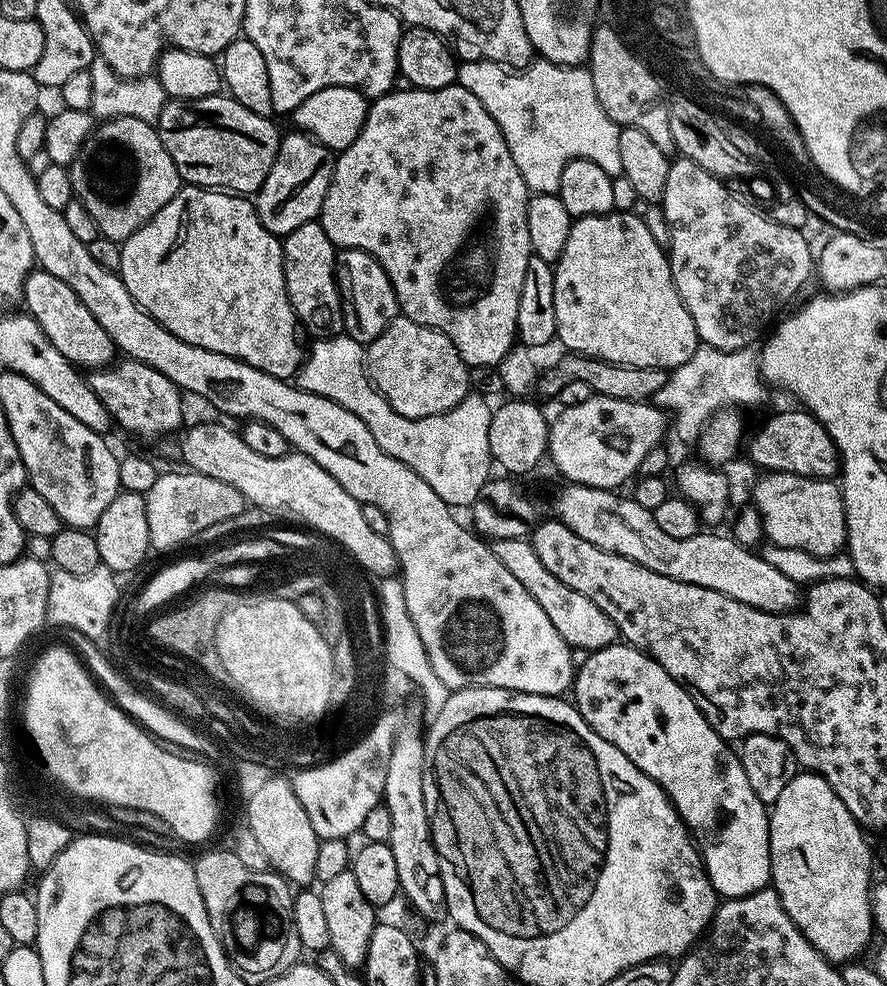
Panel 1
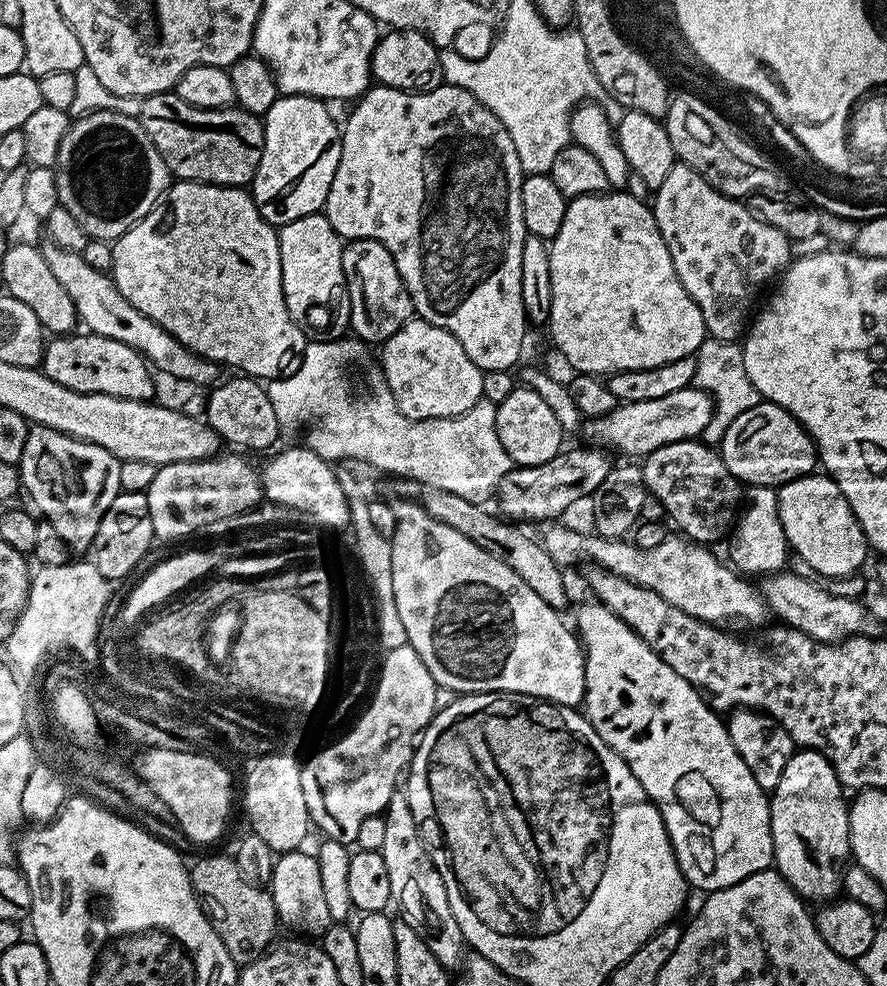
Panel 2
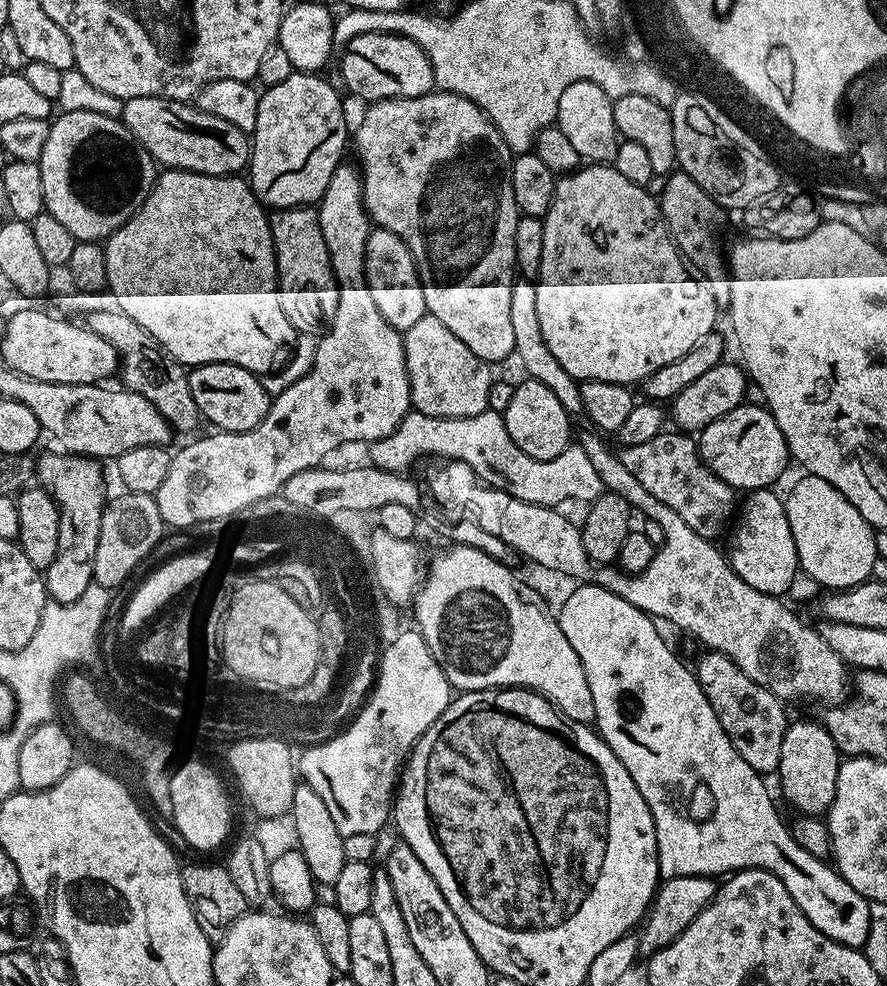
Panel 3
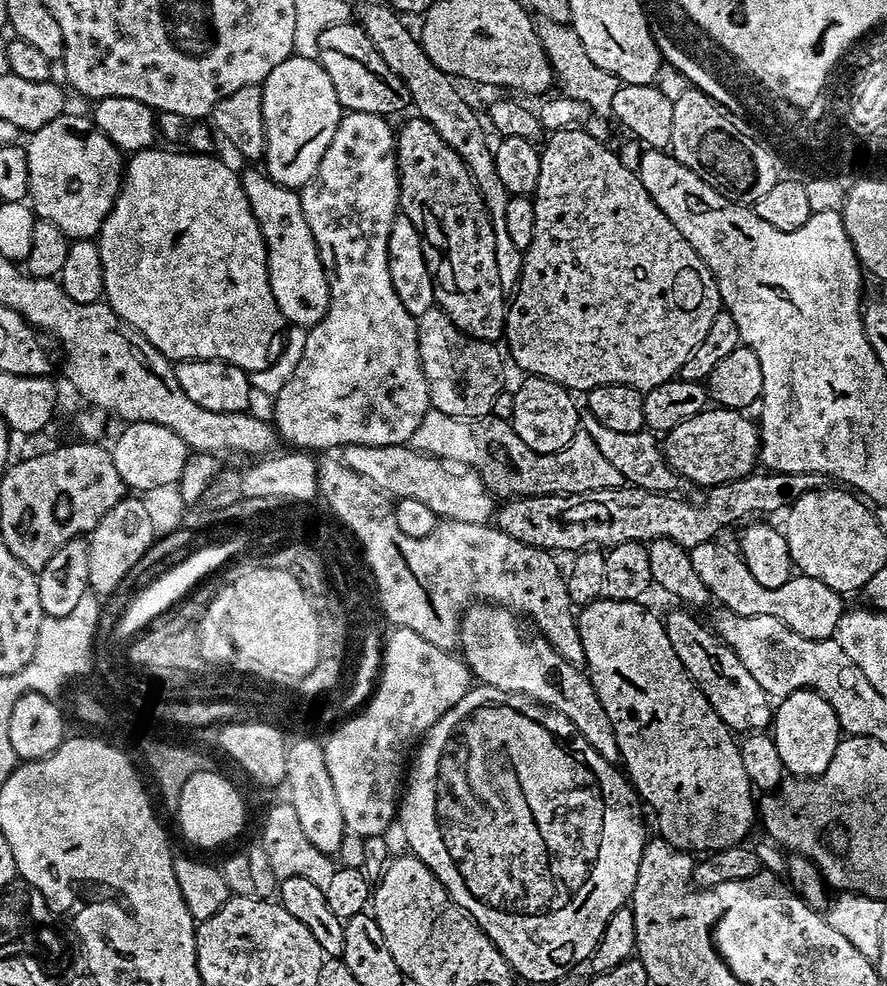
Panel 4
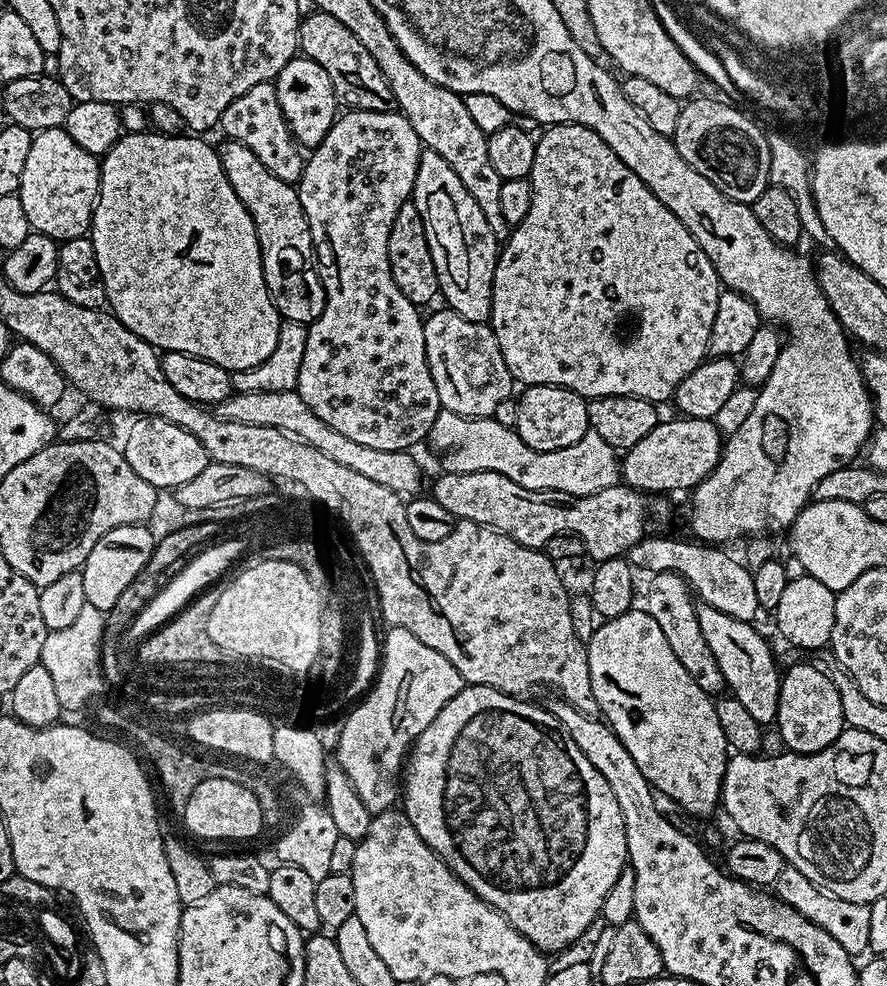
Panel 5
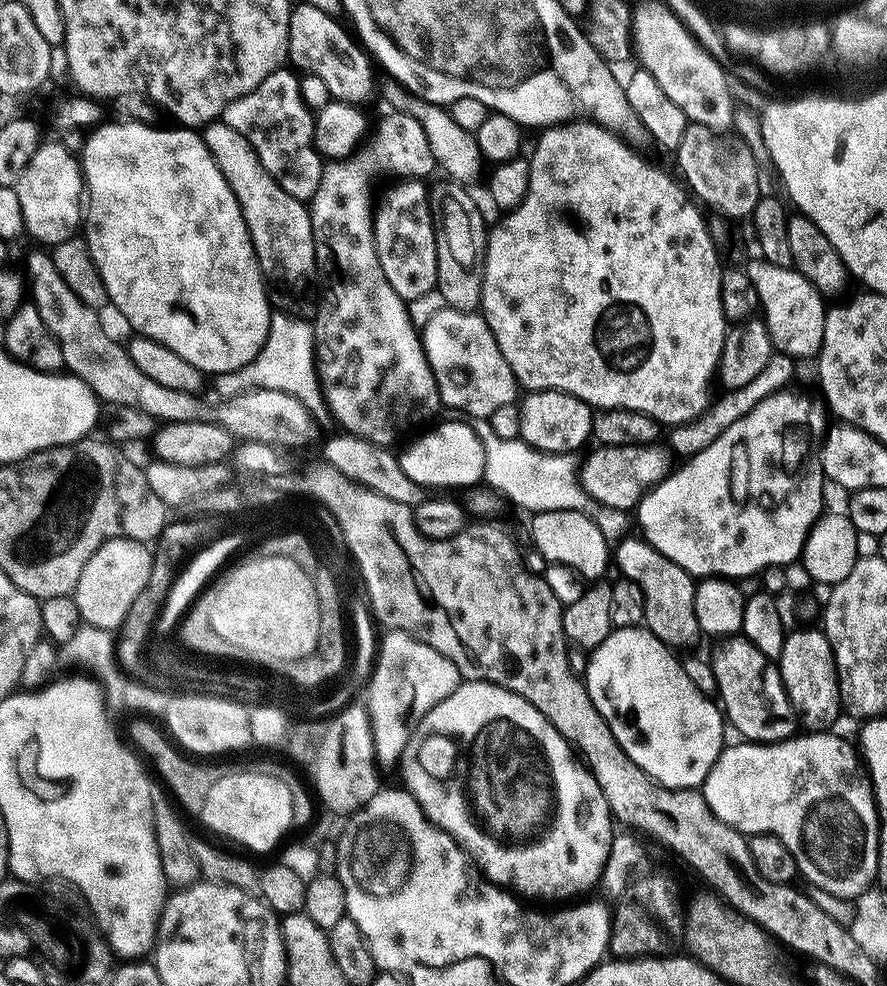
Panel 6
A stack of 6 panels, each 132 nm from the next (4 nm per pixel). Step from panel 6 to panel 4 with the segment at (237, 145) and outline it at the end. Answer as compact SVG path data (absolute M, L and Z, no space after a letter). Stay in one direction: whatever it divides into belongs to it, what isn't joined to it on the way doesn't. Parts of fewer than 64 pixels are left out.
M248 166L240 172L242 190L250 202L250 210L262 230L264 245L268 251L268 277L274 302L289 325L305 330L313 328L328 309L330 290L314 234L302 214L300 193L295 188L287 188L274 182L259 167Z

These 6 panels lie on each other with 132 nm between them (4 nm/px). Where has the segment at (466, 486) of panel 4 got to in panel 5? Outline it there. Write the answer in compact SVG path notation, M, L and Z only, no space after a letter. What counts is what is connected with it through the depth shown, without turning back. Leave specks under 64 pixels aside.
M286 390L236 392L215 405L214 411L226 422L247 422L249 426L270 426L274 430L282 430L287 436L306 441L307 444L328 454L342 466L347 466L350 470L355 470L358 474L363 474L366 478L371 478L379 485L386 486L392 492L398 492L402 496L410 496L420 490L418 488L422 482L422 474L411 451L373 450L370 446L359 445L358 442L343 437L338 431L331 430L326 422L322 422L310 410L310 406L302 402L302 398L295 390L291 392Z

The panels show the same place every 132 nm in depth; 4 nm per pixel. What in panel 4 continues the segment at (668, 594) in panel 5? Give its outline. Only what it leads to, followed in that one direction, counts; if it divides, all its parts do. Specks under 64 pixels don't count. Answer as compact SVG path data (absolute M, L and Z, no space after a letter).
M689 611L672 612L663 617L666 638L670 638L670 646L674 646L674 654L678 654L678 662L686 670L686 674L698 686L700 693L714 706L714 714L722 718L722 722L733 734L762 732L771 725L774 715L774 704L768 692L754 682L750 670L742 666L738 654L729 648L719 636L700 628Z

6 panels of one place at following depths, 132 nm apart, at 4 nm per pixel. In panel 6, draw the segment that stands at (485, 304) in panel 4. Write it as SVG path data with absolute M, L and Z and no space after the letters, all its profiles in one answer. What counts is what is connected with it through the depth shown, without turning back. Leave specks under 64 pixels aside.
M443 182L430 192L430 203L438 210L436 229L436 253L438 274L435 291L442 294L445 305L463 312L476 312L484 289L484 254L488 247L489 229L484 228L485 213L472 200L471 191L465 185Z

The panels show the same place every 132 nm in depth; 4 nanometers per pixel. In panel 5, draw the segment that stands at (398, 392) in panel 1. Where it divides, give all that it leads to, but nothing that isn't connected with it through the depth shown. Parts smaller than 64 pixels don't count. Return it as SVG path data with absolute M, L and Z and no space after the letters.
M447 306L441 307L441 309L441 312L436 312L432 317L427 317L427 319L424 320L426 362L430 366L430 374L434 378L434 386L438 390L441 409L443 409L445 413L453 412L456 416L480 416L479 418L495 417L498 405L501 402L506 402L513 395L512 387L514 387L514 381L510 374L510 370L506 366L506 358L502 358L502 350L498 346L498 338L494 338L494 334L492 333L491 323L479 324L478 322L470 322L470 318L462 318L462 314L452 311L452 309Z

